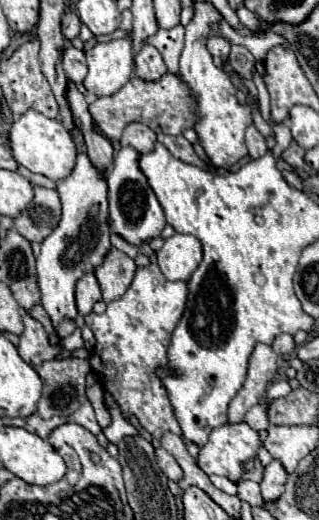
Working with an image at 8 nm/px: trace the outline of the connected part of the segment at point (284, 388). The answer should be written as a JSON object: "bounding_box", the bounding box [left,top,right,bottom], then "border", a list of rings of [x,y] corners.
{"bounding_box":[267,381,291,399],"border":[[[273,381],[271,387],[269,387],[269,391],[271,391],[271,393],[267,393],[267,397],[271,397],[271,399],[273,399],[273,397],[279,399],[279,397],[289,395],[289,393],[291,393],[291,387],[289,387],[287,381]]]}

